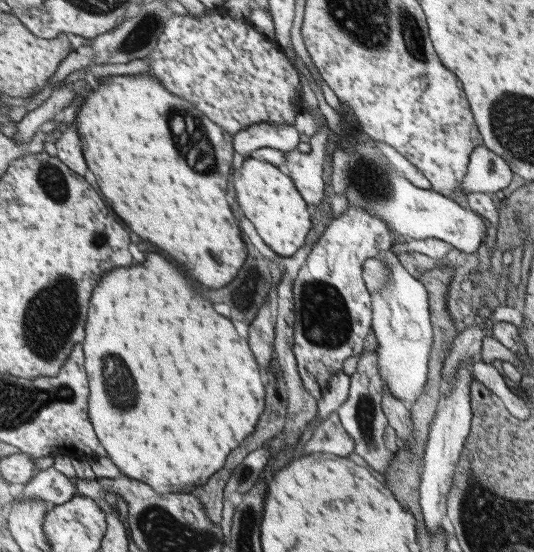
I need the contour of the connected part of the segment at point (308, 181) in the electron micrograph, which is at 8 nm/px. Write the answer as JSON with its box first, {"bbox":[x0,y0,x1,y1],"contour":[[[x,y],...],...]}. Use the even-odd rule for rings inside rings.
{"bbox":[284,138,325,206],"contour":[[[319,138],[314,140],[309,153],[301,153],[297,149],[285,151],[284,170],[307,203],[315,206],[321,203],[324,191],[321,176],[325,148],[322,143]]]}

